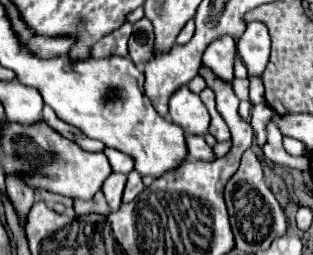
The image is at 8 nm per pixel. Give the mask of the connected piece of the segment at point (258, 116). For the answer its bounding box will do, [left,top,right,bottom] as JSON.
[252,101,272,145]

